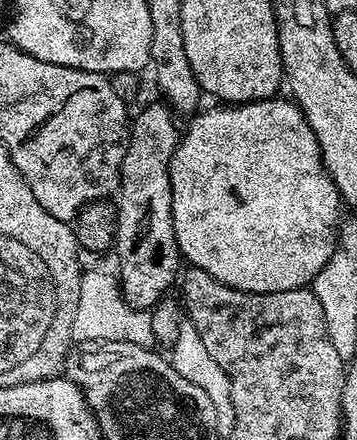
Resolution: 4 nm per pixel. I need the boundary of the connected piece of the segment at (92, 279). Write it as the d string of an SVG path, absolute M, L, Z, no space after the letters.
M86 272L82 276L79 283L79 307L75 307L75 319L71 323L73 341L122 341L152 346L151 312L131 307L121 293L120 280L112 272L109 273Z

